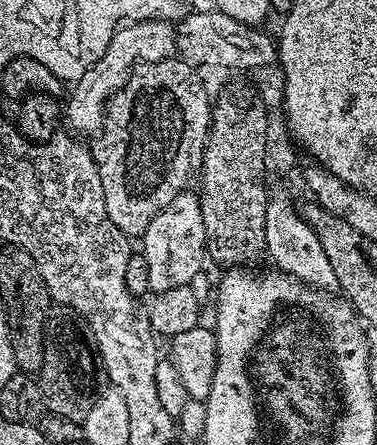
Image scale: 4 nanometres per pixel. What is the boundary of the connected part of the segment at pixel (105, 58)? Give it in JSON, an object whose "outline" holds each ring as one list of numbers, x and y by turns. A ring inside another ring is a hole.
{"outline":[[138,19,136,23,124,23,113,33,113,41,109,41,109,49,101,53,101,61,89,68,80,79,74,80,75,87,66,96,65,123,75,133,103,130,103,113,107,100,131,80,133,69,140,65,156,63,162,59,172,58,177,51,177,31,166,19],[75,130,75,131,74,131]]}

